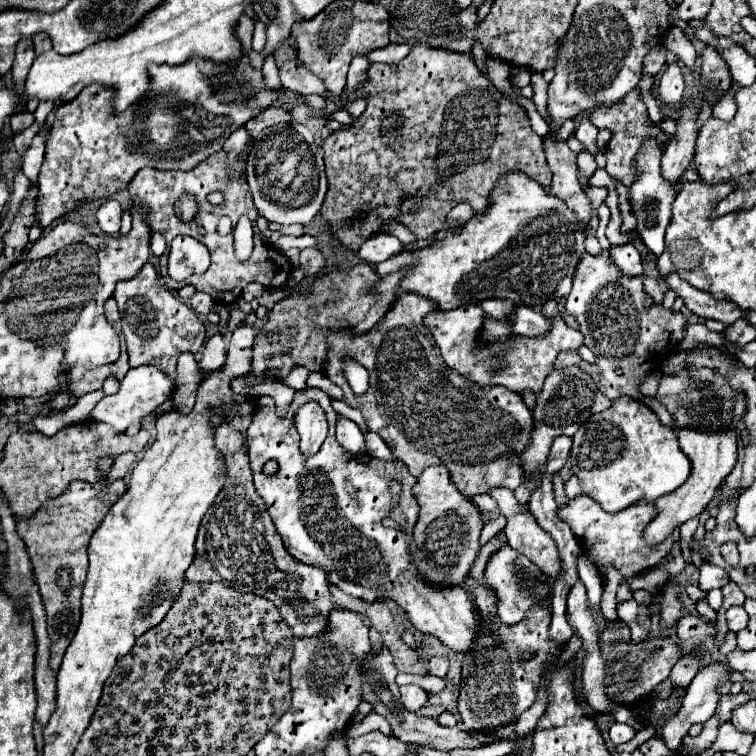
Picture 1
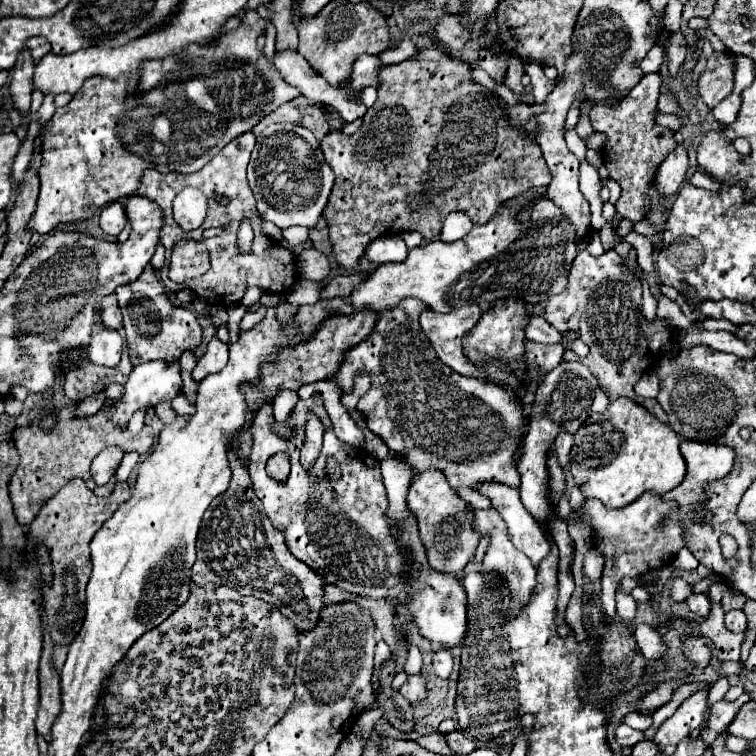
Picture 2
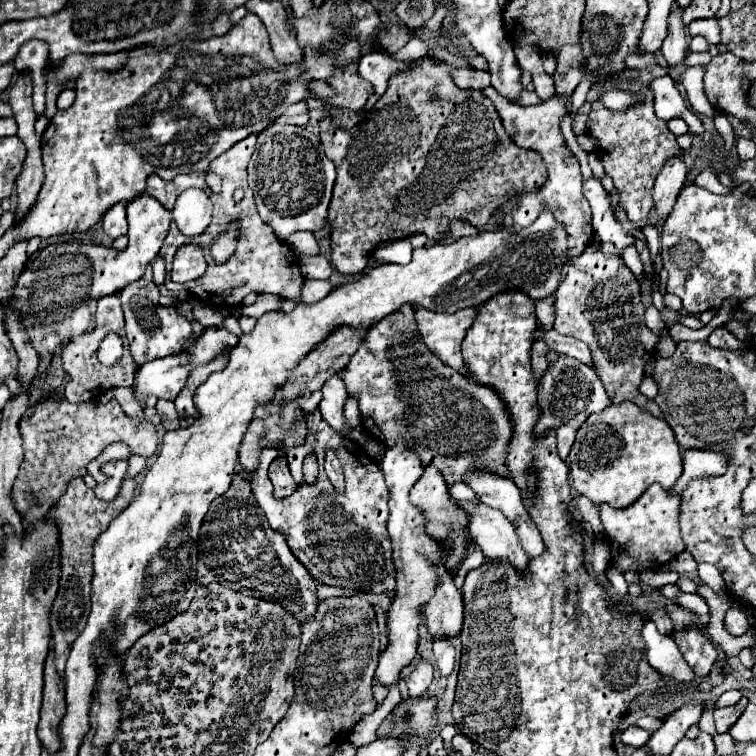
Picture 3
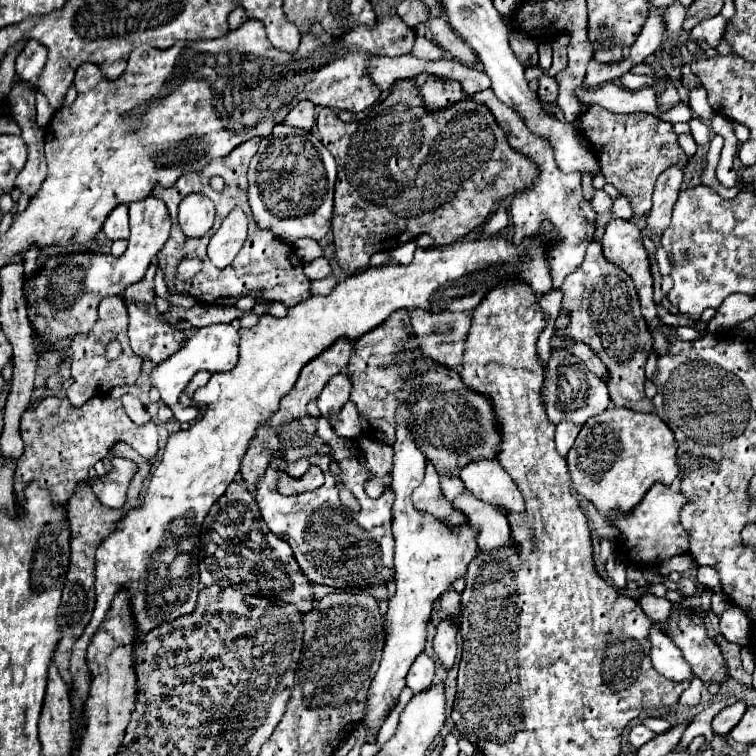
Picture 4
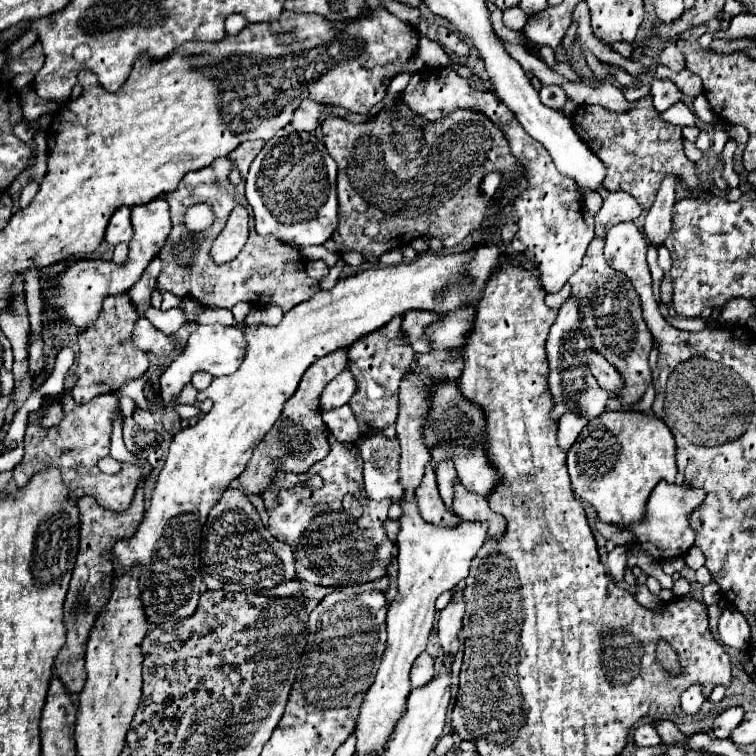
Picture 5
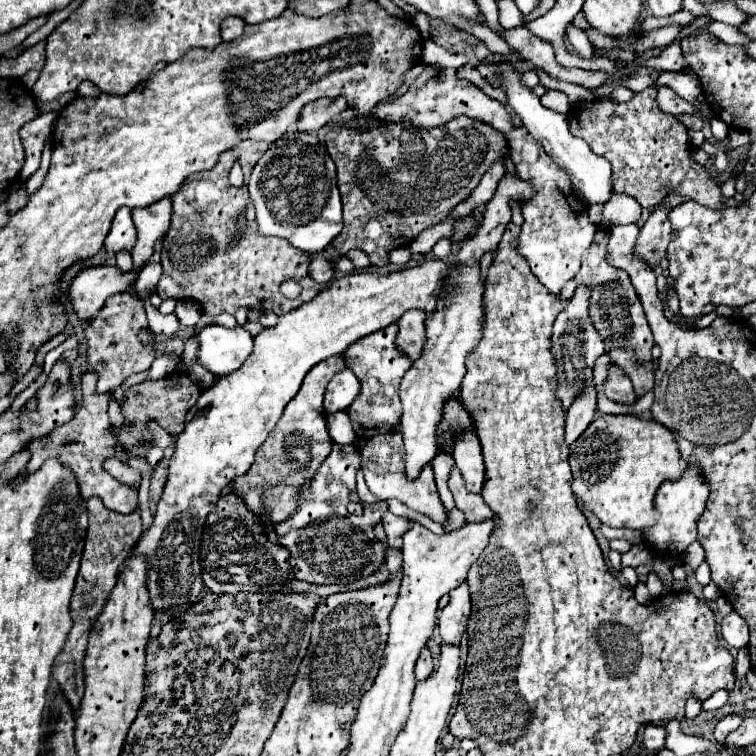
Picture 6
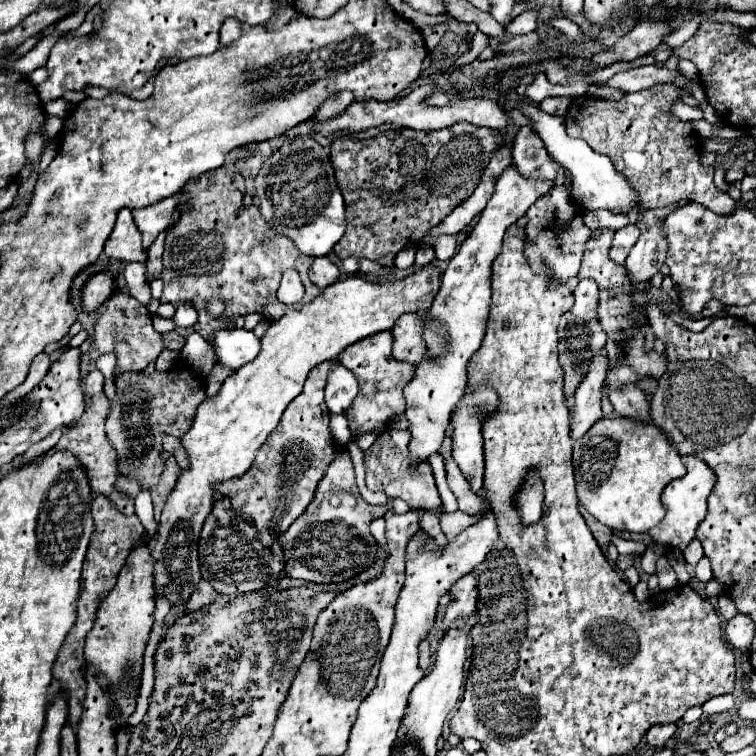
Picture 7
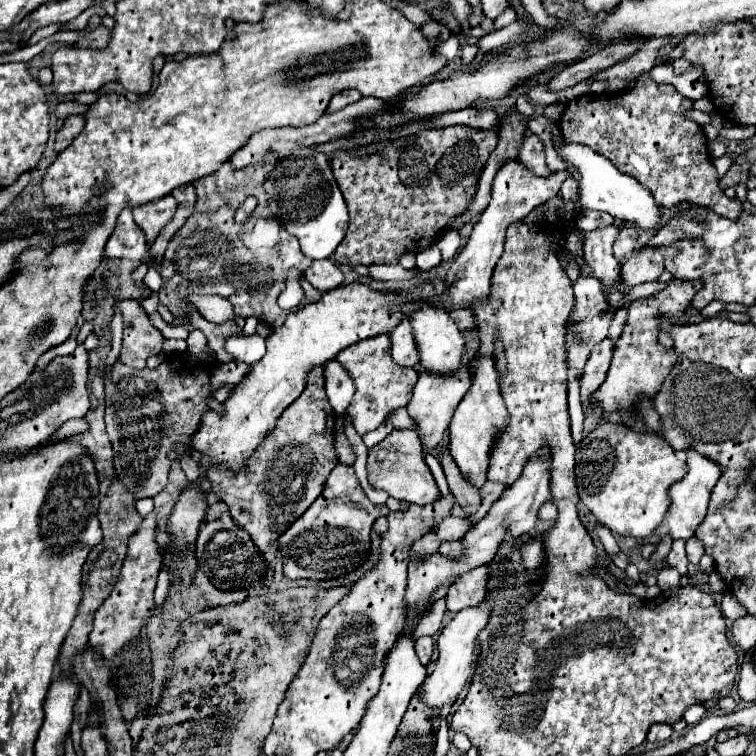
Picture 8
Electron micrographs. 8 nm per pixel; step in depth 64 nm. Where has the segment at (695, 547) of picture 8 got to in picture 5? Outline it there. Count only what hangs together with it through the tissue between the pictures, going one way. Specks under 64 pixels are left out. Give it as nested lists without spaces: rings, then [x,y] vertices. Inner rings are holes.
[[[694,546],[688,550],[688,554],[684,556],[684,560],[686,560],[686,564],[688,564],[692,570],[698,570],[698,568],[704,566],[704,554],[702,554],[700,550],[696,550]]]

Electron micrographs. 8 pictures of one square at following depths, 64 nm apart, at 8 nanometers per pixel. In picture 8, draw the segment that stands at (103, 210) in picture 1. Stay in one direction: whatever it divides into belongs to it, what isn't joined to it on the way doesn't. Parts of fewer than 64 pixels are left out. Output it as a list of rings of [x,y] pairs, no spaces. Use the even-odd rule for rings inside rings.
[[[122,210],[118,216],[116,230],[106,242],[104,254],[110,258],[128,258],[128,260],[148,260],[149,245],[144,240],[144,232],[136,226],[132,212]],[[149,264],[148,279],[144,279],[144,283],[152,290],[153,294],[158,294],[162,287],[163,279],[153,264]]]

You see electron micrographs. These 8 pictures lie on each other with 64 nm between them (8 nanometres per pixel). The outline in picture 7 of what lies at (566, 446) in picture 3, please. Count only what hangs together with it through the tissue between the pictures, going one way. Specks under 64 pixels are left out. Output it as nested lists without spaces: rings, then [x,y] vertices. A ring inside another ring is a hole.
[[[606,350],[598,352],[592,358],[588,376],[582,380],[574,394],[574,414],[570,420],[570,438],[578,440],[588,432],[588,428],[602,418],[600,410],[600,396],[602,396],[602,384],[606,380]]]

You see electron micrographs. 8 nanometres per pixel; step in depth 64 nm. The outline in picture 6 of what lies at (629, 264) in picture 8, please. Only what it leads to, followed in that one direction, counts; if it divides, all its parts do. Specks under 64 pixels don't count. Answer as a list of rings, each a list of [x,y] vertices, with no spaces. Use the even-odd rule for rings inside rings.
[[[664,200],[662,204],[658,204],[652,214],[648,216],[648,220],[644,222],[638,242],[636,242],[636,254],[642,256],[648,266],[654,266],[662,260],[662,256],[666,254],[668,248],[668,240],[670,240],[670,210],[666,208]]]

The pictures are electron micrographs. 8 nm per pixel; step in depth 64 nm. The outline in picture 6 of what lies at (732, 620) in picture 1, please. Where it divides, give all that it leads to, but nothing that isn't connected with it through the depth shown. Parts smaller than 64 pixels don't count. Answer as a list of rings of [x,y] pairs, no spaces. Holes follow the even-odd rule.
[[[730,612],[728,616],[724,616],[720,630],[722,630],[724,642],[732,648],[744,648],[748,644],[748,636],[750,636],[748,624],[738,612]]]

